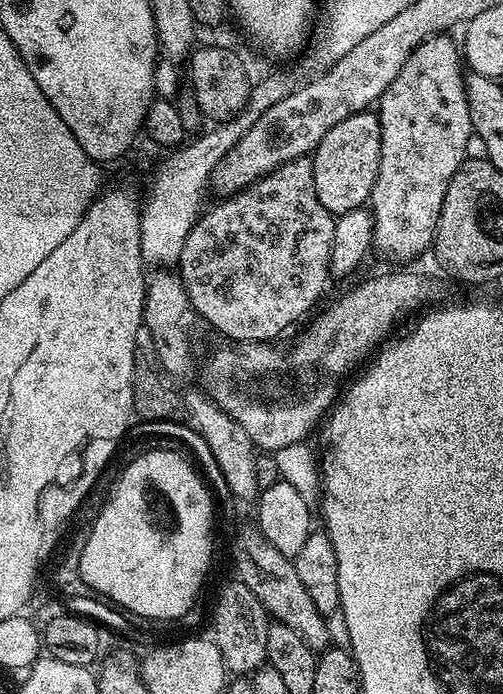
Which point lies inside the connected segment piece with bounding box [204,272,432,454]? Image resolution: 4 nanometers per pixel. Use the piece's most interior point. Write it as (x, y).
(279, 398)

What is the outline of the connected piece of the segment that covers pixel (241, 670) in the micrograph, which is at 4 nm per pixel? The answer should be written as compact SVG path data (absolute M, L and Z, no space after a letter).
M233 582L228 584L216 596L216 605L212 608L212 632L218 650L222 654L222 662L229 673L237 677L244 678L249 674L257 672L258 669L268 664L268 655L266 654L266 630L270 623L270 617L267 610L254 598L252 591L245 584Z

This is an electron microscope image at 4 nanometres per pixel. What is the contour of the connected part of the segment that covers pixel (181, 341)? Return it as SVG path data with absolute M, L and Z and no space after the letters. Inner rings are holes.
M158 270L153 277L149 277L145 289L145 306L143 323L149 330L156 356L161 364L159 367L169 376L182 376L189 372L192 366L192 332L190 326L196 322L196 315L185 292L185 286L179 275L170 270Z

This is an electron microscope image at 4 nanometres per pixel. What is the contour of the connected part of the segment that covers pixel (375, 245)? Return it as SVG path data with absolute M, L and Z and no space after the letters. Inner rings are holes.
M439 34L429 36L427 40L421 42L412 53L406 58L405 65L402 70L398 71L398 76L390 83L389 88L384 92L378 101L378 115L380 118L380 161L378 162L378 178L374 182L374 190L370 201L370 211L373 220L373 234L371 247L388 260L412 260L415 256L420 256L424 251L431 249L434 244L436 227L438 226L438 218L442 210L442 202L446 198L446 190L450 186L450 178L454 178L454 174L460 165L466 159L466 142L473 136L472 123L470 122L470 110L466 102L464 94L463 77L458 74L458 68L462 66L462 52L456 44L451 40L451 35Z

